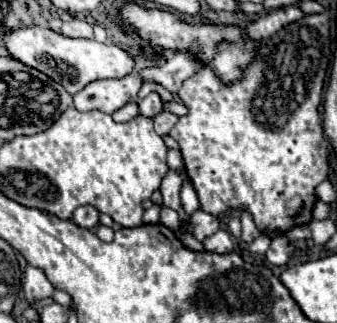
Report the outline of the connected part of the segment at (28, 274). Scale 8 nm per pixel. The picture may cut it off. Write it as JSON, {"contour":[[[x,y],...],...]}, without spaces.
{"contour":[[[27,267],[25,269],[25,285],[23,285],[25,297],[27,301],[35,301],[35,299],[43,299],[43,297],[51,297],[55,287],[51,285],[51,281],[47,279],[45,271],[39,267]]]}

